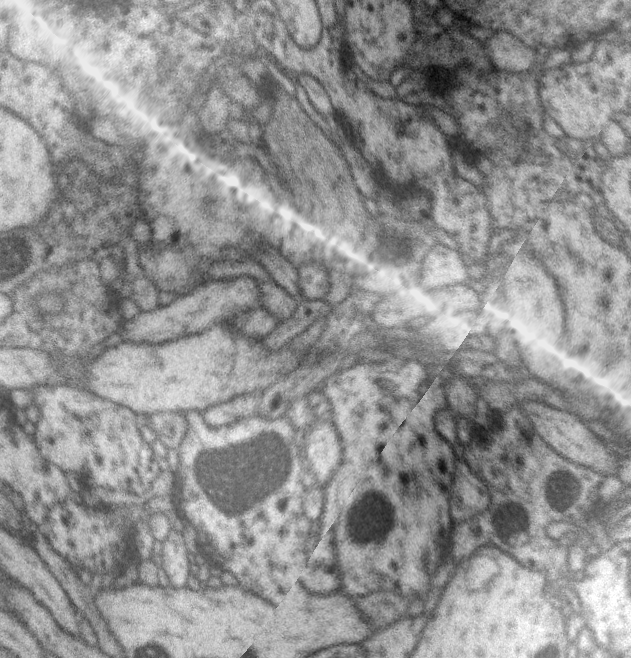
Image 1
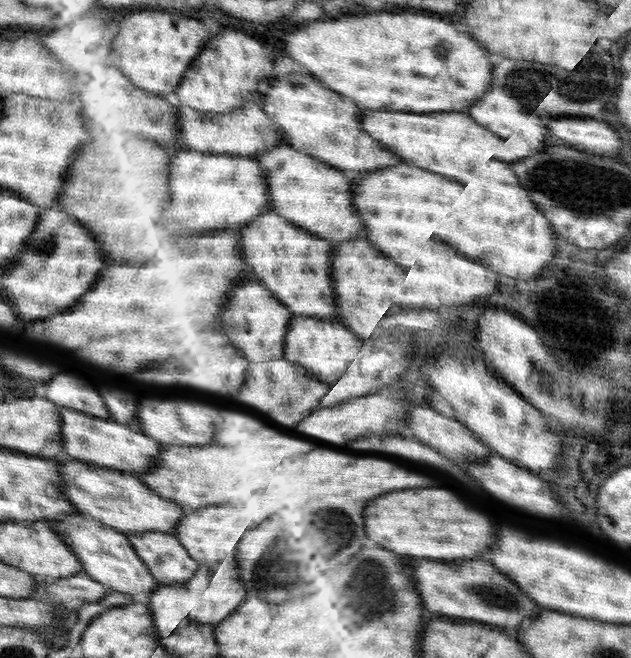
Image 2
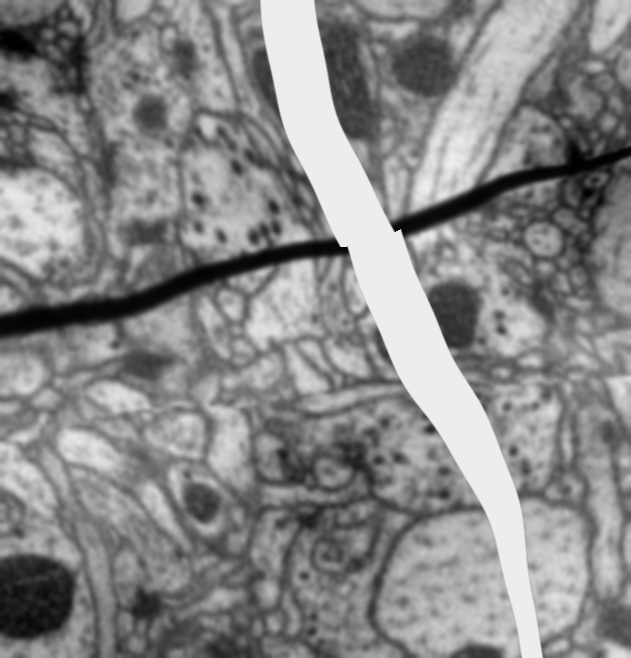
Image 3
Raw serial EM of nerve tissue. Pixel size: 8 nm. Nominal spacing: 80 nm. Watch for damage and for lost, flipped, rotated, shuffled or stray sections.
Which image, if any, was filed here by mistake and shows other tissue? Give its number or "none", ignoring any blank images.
2

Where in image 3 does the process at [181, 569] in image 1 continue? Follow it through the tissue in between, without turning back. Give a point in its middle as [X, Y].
[544, 240]

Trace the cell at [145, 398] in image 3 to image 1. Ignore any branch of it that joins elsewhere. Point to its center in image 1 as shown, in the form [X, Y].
[444, 270]

